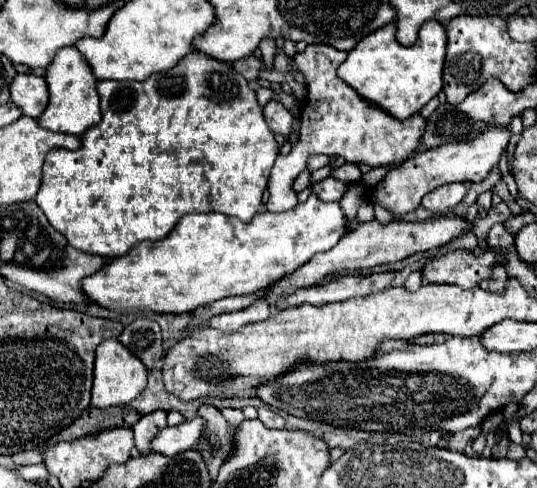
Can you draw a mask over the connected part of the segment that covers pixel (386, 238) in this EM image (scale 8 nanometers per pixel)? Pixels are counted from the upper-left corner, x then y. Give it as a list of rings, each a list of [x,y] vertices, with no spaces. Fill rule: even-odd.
[[[437,216],[437,218],[429,220],[429,222],[403,222],[403,220],[393,220],[387,226],[383,226],[377,220],[365,222],[365,224],[357,224],[357,228],[353,228],[351,232],[347,232],[345,238],[341,238],[337,242],[337,246],[333,246],[327,252],[315,254],[305,266],[297,268],[293,274],[287,274],[279,282],[275,282],[261,298],[267,300],[269,306],[277,306],[277,302],[285,300],[287,296],[295,294],[297,290],[317,286],[329,274],[337,274],[341,270],[373,268],[377,264],[391,264],[391,262],[399,262],[399,260],[403,260],[403,258],[407,258],[407,256],[411,256],[415,252],[435,250],[439,246],[445,246],[453,238],[461,236],[467,230],[467,226],[469,226],[467,220],[451,218],[451,216]]]

